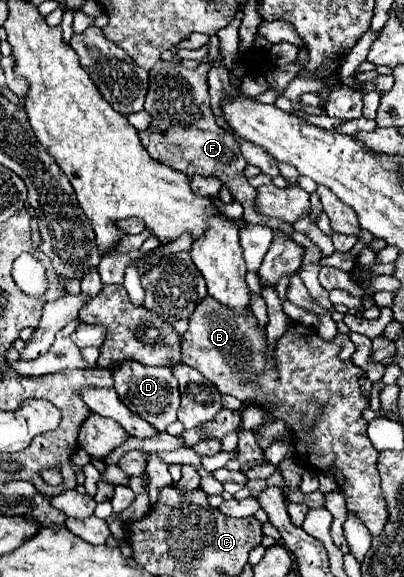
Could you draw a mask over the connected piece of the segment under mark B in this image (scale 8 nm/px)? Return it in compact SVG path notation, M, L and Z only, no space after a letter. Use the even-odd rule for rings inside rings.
M208 296L196 306L196 310L190 316L190 326L184 332L184 342L182 342L182 354L184 354L184 364L196 368L202 372L218 390L220 394L230 394L238 398L240 402L254 400L258 406L270 408L268 420L280 418L292 426L292 440L298 452L298 458L320 472L330 472L338 486L344 490L346 496L346 510L354 514L356 518L362 520L362 524L372 532L376 538L386 520L388 520L388 510L386 502L380 494L380 476L376 470L376 460L378 460L378 450L372 446L372 442L366 436L368 422L362 418L362 410L368 404L368 398L360 394L360 388L356 386L362 368L354 366L350 362L350 356L354 352L354 344L346 334L338 334L332 342L322 340L314 330L306 332L304 324L290 322L288 330L276 344L276 368L272 368L266 360L266 334L256 328L256 318L236 318L230 310L224 310L218 302L212 302Z

